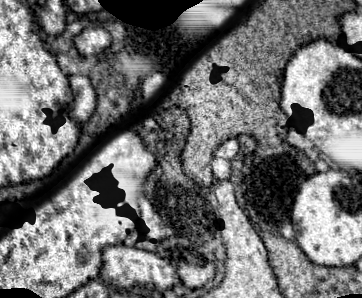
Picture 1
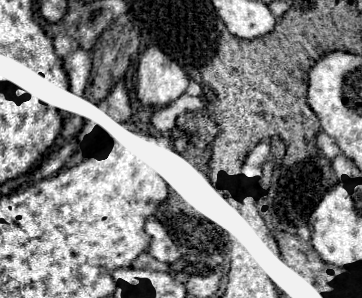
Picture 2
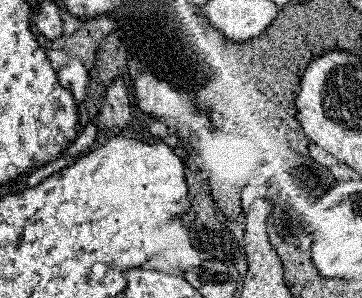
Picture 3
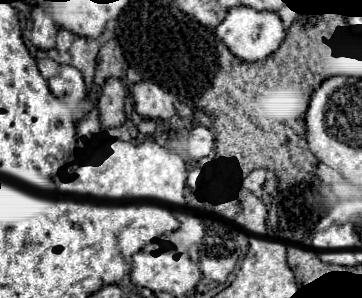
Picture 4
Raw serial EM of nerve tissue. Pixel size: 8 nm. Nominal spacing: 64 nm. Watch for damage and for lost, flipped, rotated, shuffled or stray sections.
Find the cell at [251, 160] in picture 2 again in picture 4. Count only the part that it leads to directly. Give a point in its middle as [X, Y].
[254, 182]

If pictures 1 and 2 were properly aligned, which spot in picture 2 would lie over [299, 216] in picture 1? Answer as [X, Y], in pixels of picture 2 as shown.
[314, 220]

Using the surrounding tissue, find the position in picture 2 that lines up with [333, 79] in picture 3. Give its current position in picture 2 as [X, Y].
[347, 76]

